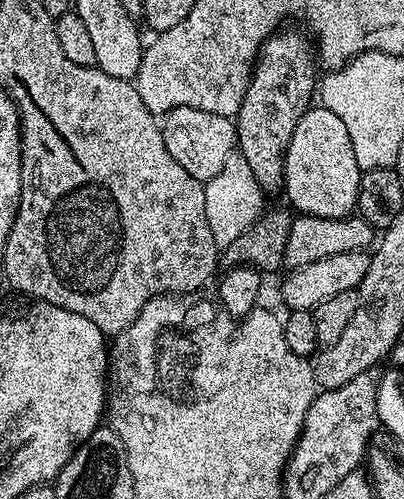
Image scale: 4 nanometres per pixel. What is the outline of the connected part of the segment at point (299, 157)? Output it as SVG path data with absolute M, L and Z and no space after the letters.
M309 107L298 119L298 127L294 127L294 135L290 139L290 147L284 156L283 196L288 196L287 204L297 214L322 219L342 219L356 213L358 203L358 183L361 170L358 159L354 159L354 143L350 143L350 134L346 132L346 123L334 115L334 111L323 107Z

